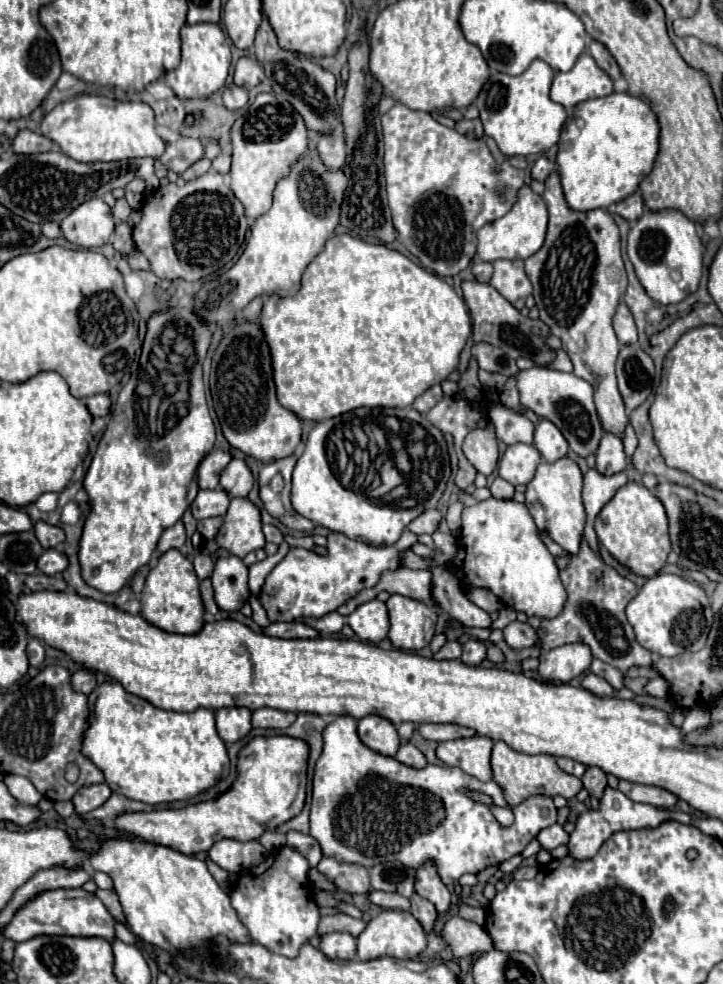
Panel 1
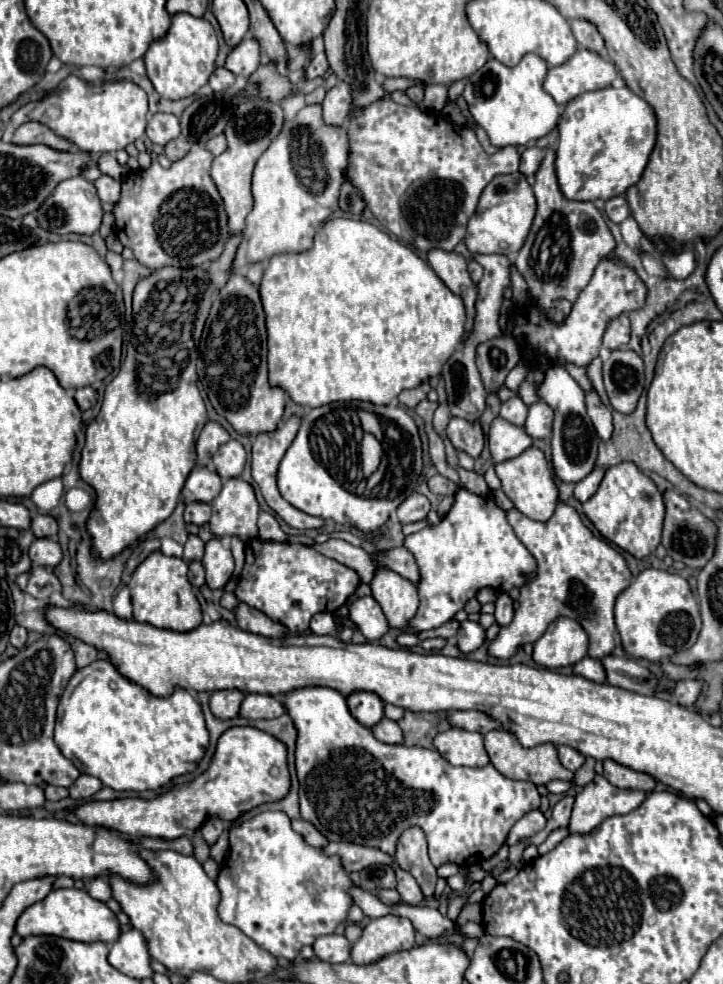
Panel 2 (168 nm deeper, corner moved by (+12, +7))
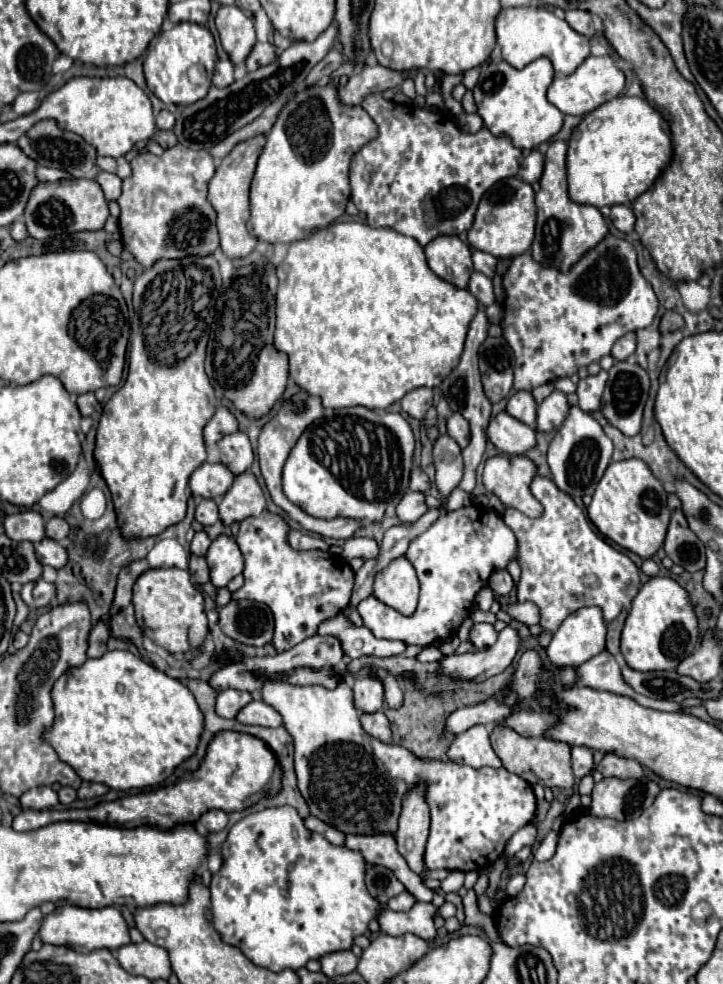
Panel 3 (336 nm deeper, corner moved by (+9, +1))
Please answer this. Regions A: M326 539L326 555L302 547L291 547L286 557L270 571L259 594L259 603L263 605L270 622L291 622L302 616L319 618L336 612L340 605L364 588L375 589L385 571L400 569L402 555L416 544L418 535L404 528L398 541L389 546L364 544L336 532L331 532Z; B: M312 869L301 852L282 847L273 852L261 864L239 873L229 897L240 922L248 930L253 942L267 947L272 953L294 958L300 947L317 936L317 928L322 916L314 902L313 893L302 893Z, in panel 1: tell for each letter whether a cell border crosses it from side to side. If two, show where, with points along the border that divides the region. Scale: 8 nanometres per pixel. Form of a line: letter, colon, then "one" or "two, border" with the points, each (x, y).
A: one
B: one

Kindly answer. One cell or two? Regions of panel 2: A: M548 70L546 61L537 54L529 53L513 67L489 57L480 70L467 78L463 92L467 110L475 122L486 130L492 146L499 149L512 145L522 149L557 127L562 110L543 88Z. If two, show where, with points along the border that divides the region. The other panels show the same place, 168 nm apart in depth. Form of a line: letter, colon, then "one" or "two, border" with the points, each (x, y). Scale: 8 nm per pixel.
A: one

